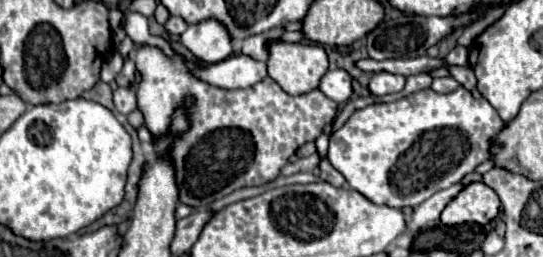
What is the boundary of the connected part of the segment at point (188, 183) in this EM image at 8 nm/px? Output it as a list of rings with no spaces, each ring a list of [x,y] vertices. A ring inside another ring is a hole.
[[[149,44],[137,48],[135,68],[141,76],[135,92],[139,102],[139,112],[145,118],[145,126],[151,132],[153,142],[171,136],[171,146],[167,156],[173,162],[177,188],[179,188],[179,202],[191,206],[193,210],[203,210],[211,202],[229,196],[231,192],[243,186],[261,186],[275,180],[281,168],[287,164],[287,160],[297,152],[297,148],[303,146],[305,142],[313,142],[323,132],[323,128],[337,116],[337,104],[329,100],[321,90],[313,90],[301,96],[291,96],[273,78],[265,78],[245,90],[217,88],[203,80],[197,80],[189,72],[183,56],[179,54],[167,56],[161,48]],[[187,98],[193,100],[191,106],[185,108],[189,116],[189,130],[185,130],[185,134],[169,134],[173,114],[185,104]]]

